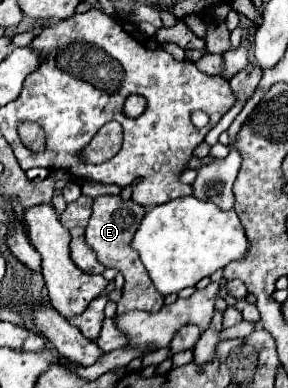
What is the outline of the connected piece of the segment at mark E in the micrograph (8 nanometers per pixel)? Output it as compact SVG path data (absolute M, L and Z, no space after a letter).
M104 195L94 199L92 207L92 217L86 227L86 243L96 251L98 261L106 267L116 267L122 271L126 283L122 289L122 299L118 301L118 313L130 311L130 309L140 309L148 313L156 313L164 305L164 297L158 295L156 287L150 283L148 285L148 273L144 265L138 259L138 253L132 251L130 239L134 235L134 227L138 227L138 219L144 215L144 207L136 205L134 201L124 201L120 195Z

